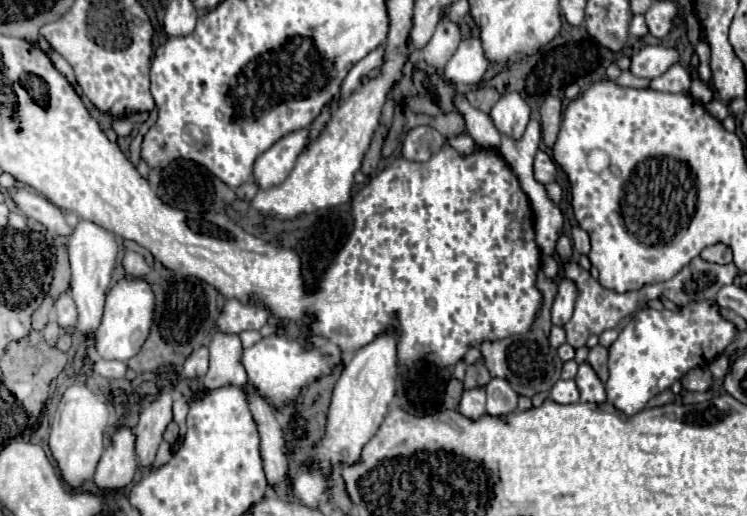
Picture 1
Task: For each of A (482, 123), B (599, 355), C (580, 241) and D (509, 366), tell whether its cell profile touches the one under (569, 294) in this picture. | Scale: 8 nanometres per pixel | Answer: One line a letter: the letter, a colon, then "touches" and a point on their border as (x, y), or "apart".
A: apart
B: apart
C: apart
D: touches (552, 302)

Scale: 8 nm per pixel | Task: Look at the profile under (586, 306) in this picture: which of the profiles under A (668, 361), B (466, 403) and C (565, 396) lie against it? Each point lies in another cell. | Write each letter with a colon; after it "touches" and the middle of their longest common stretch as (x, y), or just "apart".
A: touches (631, 316)
B: apart
C: apart

